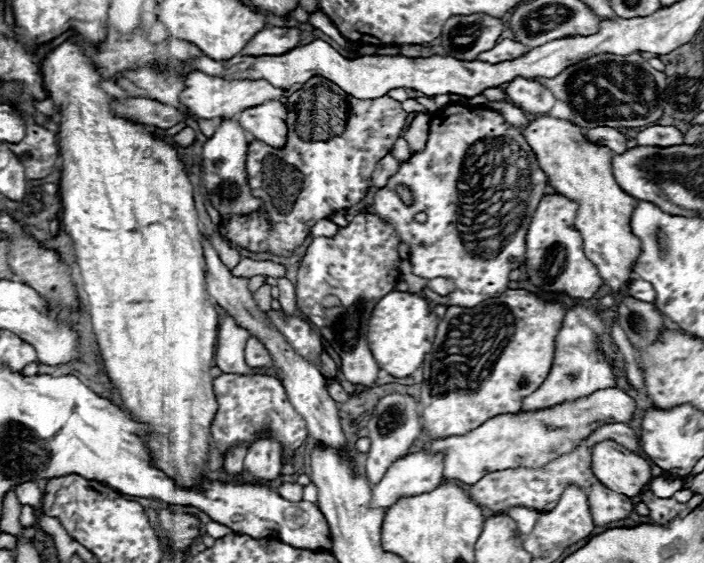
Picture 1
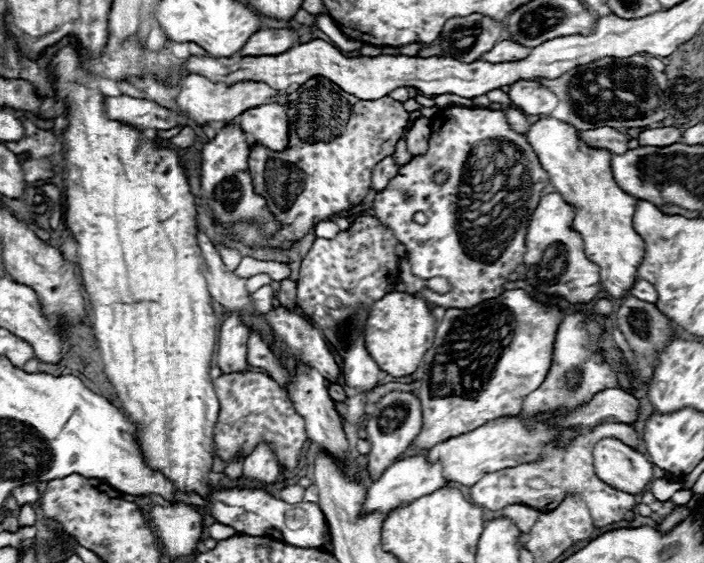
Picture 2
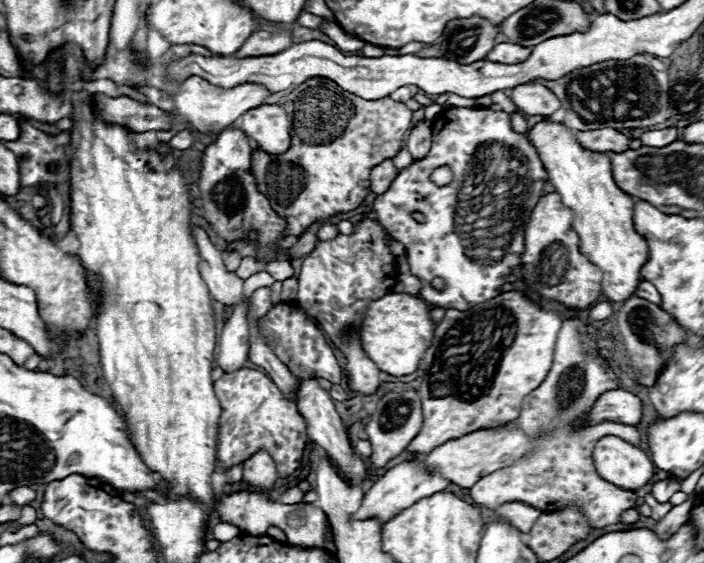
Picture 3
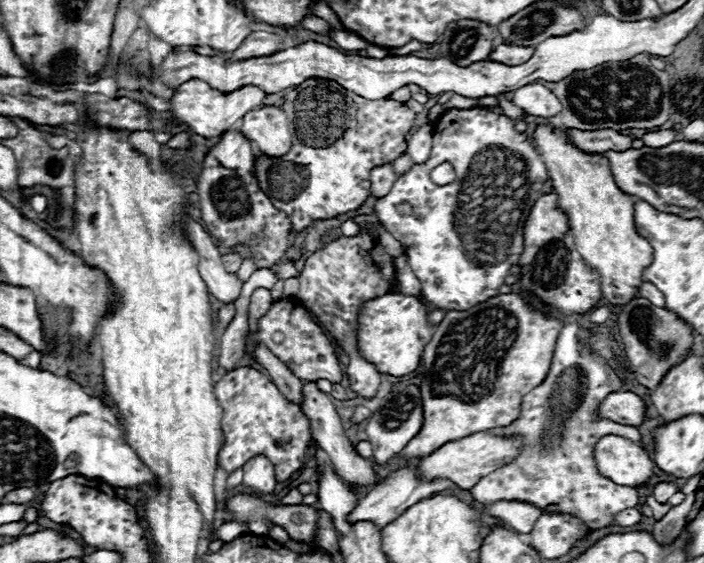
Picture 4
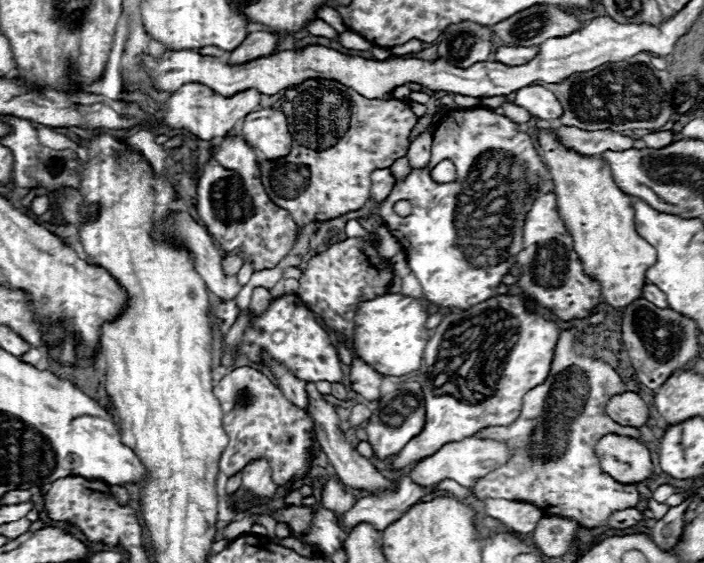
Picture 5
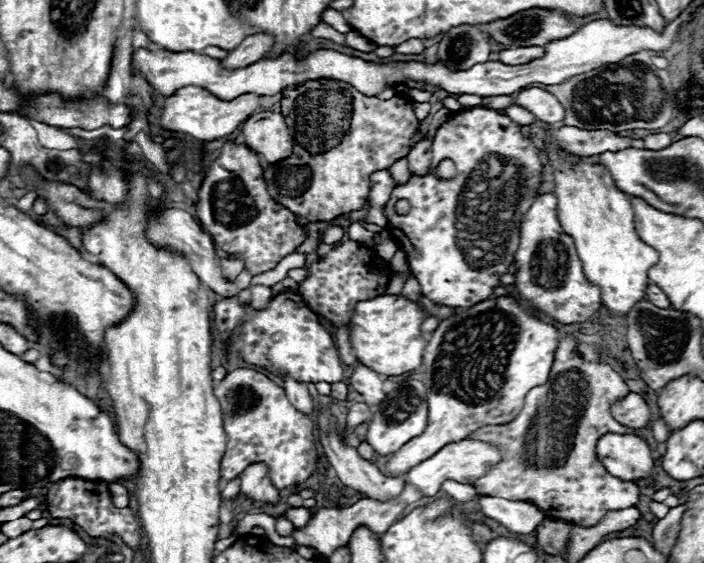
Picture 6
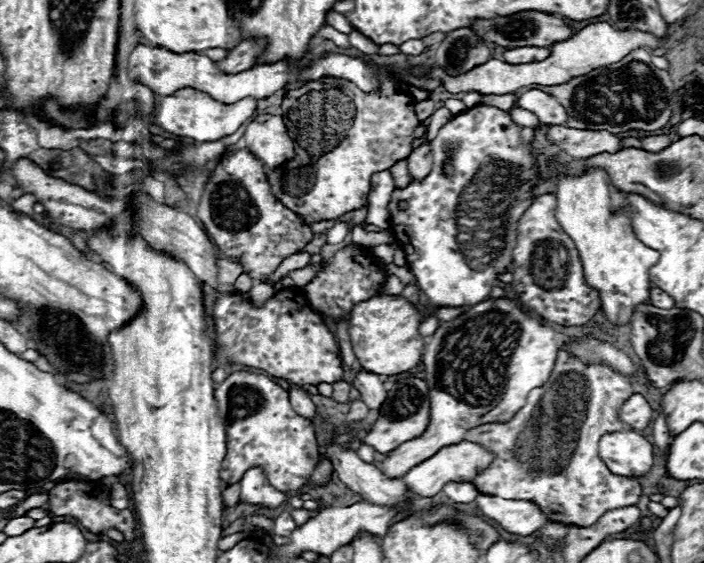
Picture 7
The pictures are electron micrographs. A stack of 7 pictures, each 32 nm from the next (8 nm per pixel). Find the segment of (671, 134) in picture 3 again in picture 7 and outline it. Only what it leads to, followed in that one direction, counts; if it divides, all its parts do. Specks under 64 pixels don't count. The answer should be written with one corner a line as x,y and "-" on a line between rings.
666,134
642,138
642,150
648,150
648,152
660,152
660,150
664,150
664,148
670,146
670,144
672,144
672,140
670,140
670,136
666,136

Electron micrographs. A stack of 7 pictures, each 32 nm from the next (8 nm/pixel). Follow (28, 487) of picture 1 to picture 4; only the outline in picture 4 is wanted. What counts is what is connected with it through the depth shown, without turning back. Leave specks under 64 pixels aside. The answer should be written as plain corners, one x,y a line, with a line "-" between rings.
18,488
18,490
12,490
10,494
6,494
4,502
8,504
30,504
34,498
34,492
30,488

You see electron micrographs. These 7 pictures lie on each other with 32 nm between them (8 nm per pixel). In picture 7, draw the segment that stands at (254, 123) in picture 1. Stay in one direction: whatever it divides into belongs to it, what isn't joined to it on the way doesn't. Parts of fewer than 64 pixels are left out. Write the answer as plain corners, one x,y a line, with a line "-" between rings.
258,114
248,122
244,132
246,148
258,156
268,168
280,166
294,158
294,141
289,136
284,120
272,114

